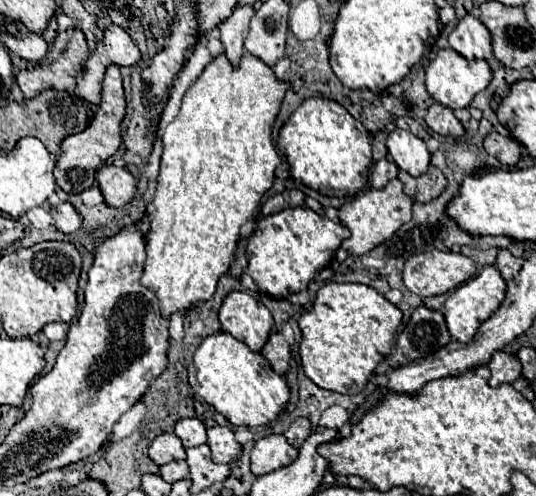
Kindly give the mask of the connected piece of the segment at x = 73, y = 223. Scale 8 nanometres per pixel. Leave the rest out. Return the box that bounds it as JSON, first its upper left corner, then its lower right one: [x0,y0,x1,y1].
[51,203,81,233]

